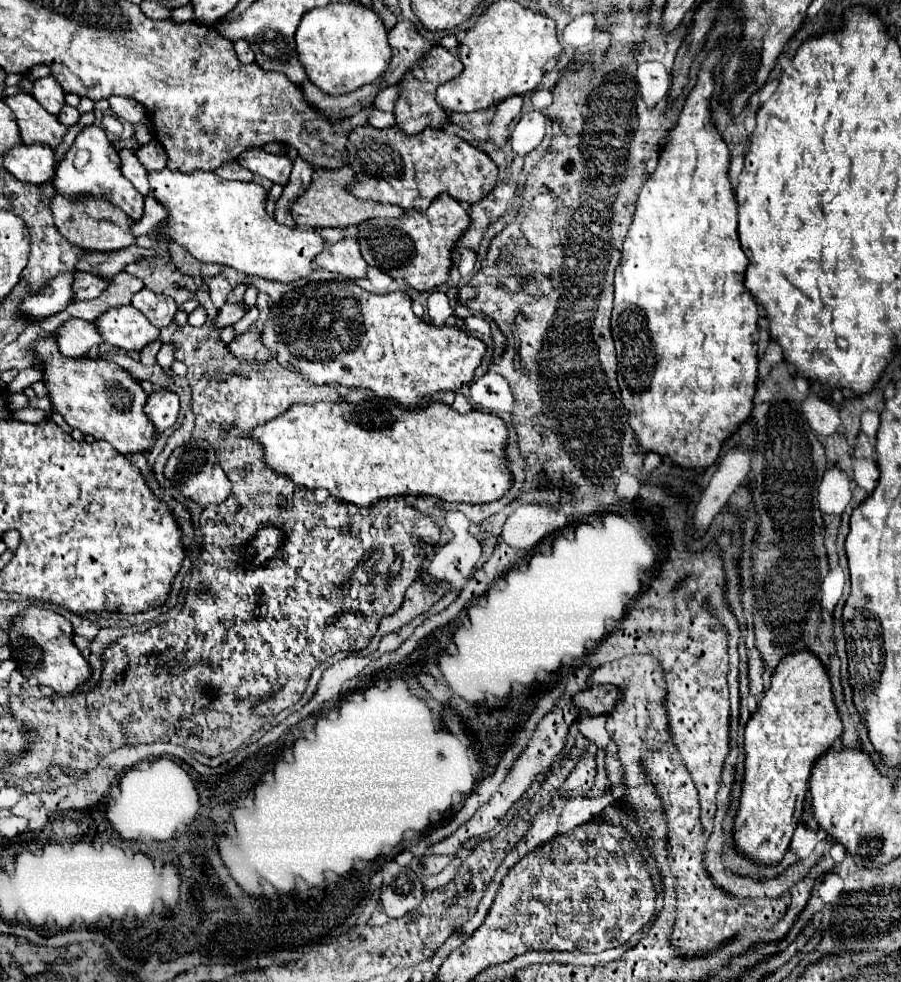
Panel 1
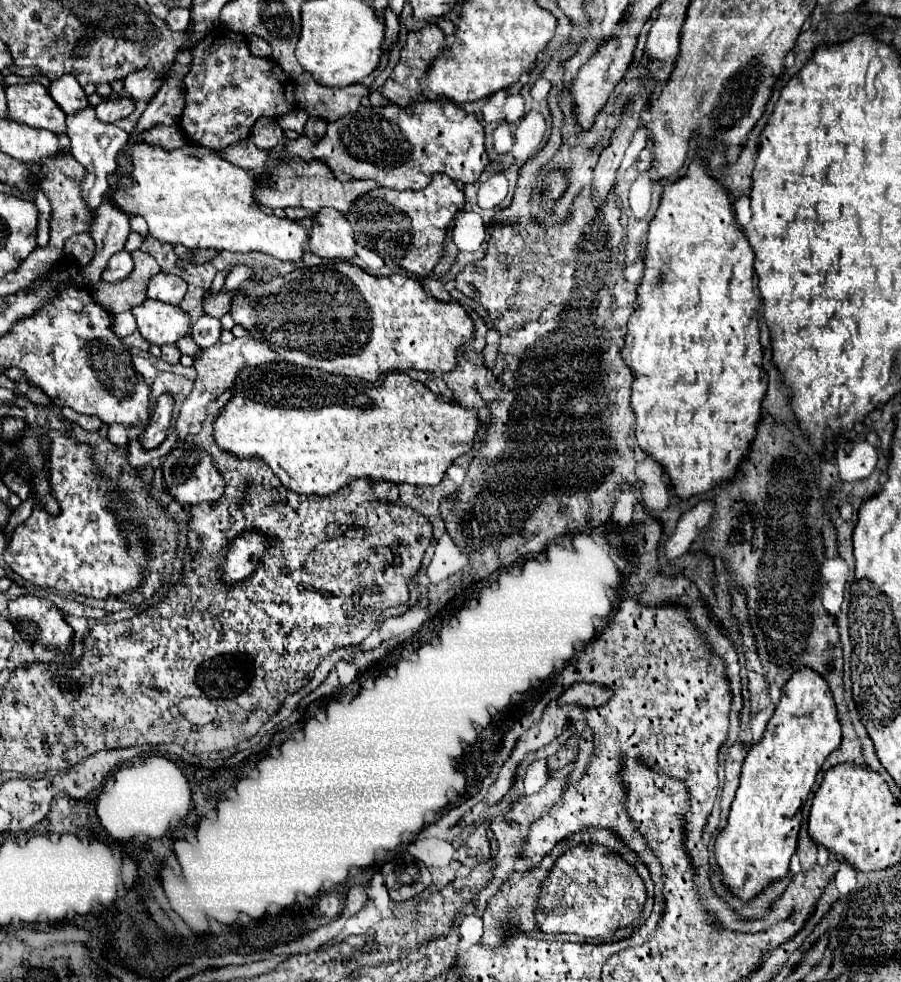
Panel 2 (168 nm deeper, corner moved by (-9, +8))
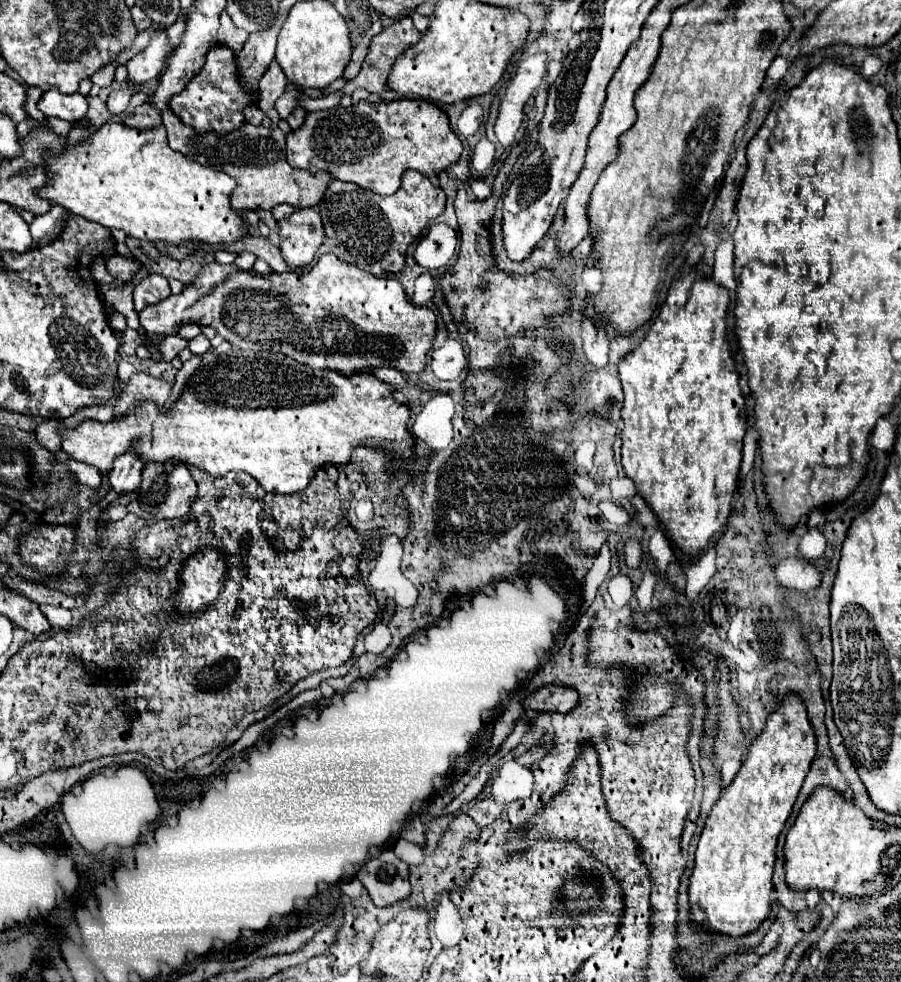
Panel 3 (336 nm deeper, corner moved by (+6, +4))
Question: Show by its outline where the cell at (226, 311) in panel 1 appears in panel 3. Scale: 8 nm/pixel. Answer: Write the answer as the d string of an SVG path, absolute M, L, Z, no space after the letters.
M171 335L171 337L167 337L163 341L163 345L161 345L159 351L163 353L163 361L171 361L171 359L175 359L179 355L179 351L183 351L187 347L189 347L187 339L183 339L179 335Z

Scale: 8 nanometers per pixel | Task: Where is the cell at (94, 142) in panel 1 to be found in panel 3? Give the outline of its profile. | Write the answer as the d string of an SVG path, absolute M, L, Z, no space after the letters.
M129 83L127 89L119 89L119 91L111 91L105 105L107 105L107 111L111 115L121 115L125 109L127 109L127 103L131 99L131 95L137 91L137 85Z

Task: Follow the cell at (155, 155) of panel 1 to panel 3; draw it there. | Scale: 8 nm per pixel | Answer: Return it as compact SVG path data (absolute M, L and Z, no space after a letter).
M143 103L135 109L133 115L129 115L125 119L125 125L133 127L133 129L139 129L139 131L157 129L157 127L161 127L161 113L155 107L151 107L149 103Z

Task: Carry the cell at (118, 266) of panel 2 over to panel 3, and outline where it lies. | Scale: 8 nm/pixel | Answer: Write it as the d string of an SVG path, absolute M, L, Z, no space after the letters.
M113 255L105 261L105 267L107 267L107 273L113 277L113 279L119 279L119 281L127 281L139 267L137 261L133 259L127 259L127 257L121 257L121 255Z

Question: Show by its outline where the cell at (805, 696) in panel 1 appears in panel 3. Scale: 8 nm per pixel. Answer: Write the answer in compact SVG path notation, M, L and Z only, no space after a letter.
M789 695L765 723L765 731L751 743L747 759L737 771L735 779L721 791L721 797L713 805L705 829L701 833L697 851L695 851L695 869L689 883L689 901L691 901L691 921L703 925L709 931L741 935L755 931L759 923L771 911L771 877L775 865L775 847L777 837L781 835L785 821L791 815L793 803L801 789L805 775L809 773L813 755L817 755L817 737L805 713L805 703L797 695Z

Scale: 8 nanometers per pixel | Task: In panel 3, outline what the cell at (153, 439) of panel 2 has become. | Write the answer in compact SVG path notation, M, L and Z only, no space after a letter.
M135 447L125 451L113 461L113 469L109 473L109 483L113 491L117 493L129 493L139 487L141 483L141 471L143 471L143 459L137 455Z

